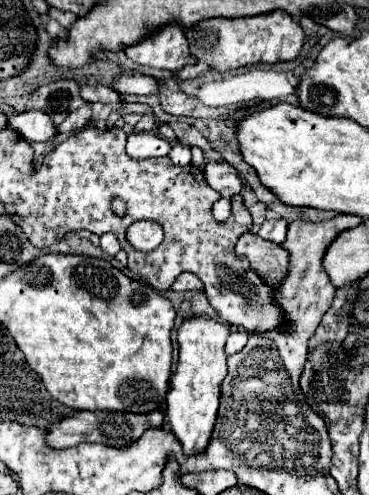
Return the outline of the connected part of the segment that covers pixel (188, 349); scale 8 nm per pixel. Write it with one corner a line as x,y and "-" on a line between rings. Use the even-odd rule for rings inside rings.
207,317
187,319
179,327
179,363
167,393
167,417
171,431
179,439
187,457
203,453
213,435
221,397
221,381
227,375
227,355
223,351
227,337
229,329
223,323
211,321

